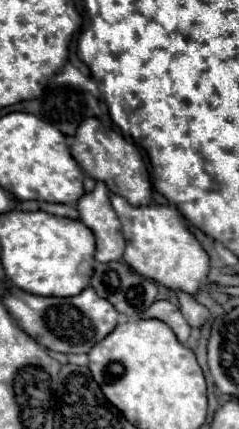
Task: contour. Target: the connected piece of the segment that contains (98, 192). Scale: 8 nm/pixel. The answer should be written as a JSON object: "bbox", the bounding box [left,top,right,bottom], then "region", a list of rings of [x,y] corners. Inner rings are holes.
{"bbox":[77,183,125,263],"region":[[[97,183],[91,193],[79,199],[77,211],[79,219],[93,231],[97,239],[95,259],[99,263],[119,261],[125,251],[125,239],[121,235],[121,223],[111,209],[107,187],[103,183]]]}

